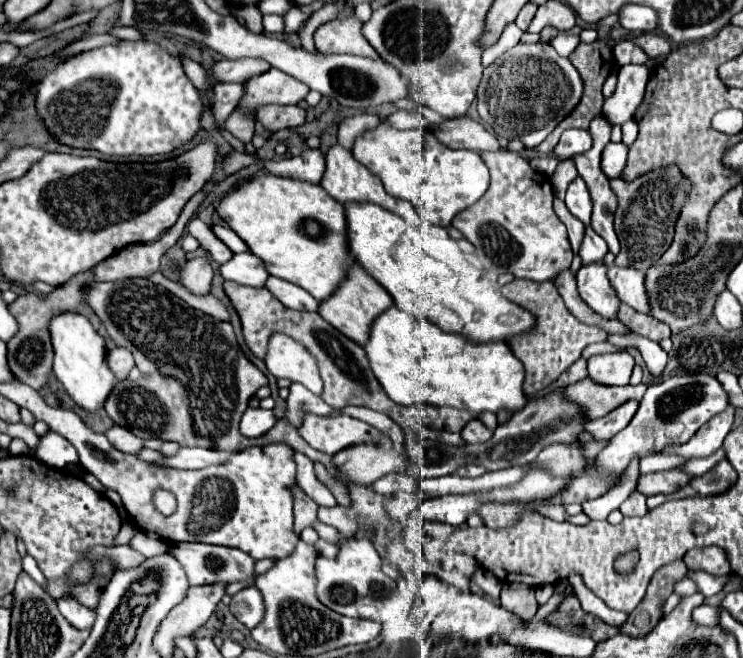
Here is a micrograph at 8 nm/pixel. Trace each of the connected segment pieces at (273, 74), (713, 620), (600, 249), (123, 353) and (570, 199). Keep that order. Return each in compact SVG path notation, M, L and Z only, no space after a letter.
M269 69L245 83L245 95L239 105L251 109L257 109L259 105L297 105L307 93L309 87L305 87L305 83L279 69Z
M699 605L699 607L693 611L693 621L699 623L699 625L713 627L713 625L717 625L717 611L721 611L721 607Z
M587 227L585 229L585 237L583 237L583 243L581 243L581 249L579 249L579 255L583 259L583 263L597 263L597 261L603 261L605 253L607 253L607 243L591 229Z
M123 347L111 349L107 353L107 363L109 363L109 369L117 375L117 381L125 381L129 371L131 371L131 367L135 365L133 355L127 349L123 349Z
M577 177L569 189L567 189L567 197L565 197L565 205L571 211L573 217L577 217L579 221L583 221L585 225L589 225L591 219L591 197L585 189L585 183L581 177Z

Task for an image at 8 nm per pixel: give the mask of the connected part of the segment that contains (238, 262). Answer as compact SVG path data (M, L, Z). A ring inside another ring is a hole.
M241 253L233 255L227 263L219 267L223 279L235 281L239 285L251 285L251 287L263 287L269 273L261 259L257 259L253 253Z

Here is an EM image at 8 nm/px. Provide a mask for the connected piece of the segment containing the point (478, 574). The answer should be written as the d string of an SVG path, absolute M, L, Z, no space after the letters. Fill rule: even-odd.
M479 567L479 569L475 571L475 575L473 575L471 581L475 581L475 583L483 589L485 595L489 595L489 597L493 597L493 599L499 599L501 581L499 581L493 573L489 573L489 571L485 571L483 567Z

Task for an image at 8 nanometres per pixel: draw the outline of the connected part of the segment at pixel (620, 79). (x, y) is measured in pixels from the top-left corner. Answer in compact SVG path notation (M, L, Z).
M623 65L617 73L617 91L605 99L603 115L611 125L623 125L633 117L643 101L649 69L643 65Z

